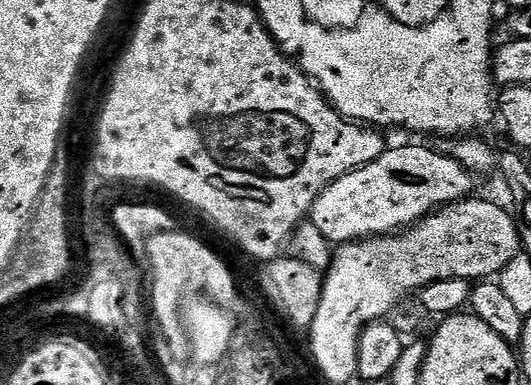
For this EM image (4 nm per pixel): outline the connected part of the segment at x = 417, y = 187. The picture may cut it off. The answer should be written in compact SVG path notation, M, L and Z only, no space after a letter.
M396 147L393 151L392 148L385 149L382 157L373 163L346 173L330 184L314 201L310 222L318 227L318 232L332 245L354 243L357 239L388 237L411 227L413 223L419 223L449 203L459 203L461 199L469 198L476 187L472 179L475 179L473 172L467 171L451 154L443 155L428 147Z

